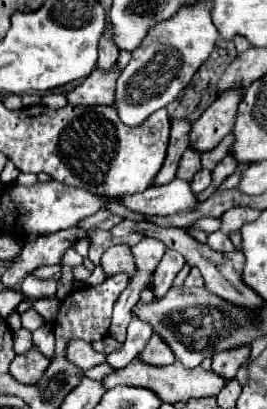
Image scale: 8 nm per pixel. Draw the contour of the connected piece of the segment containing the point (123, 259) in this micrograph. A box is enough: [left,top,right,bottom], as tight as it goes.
[100,244,136,278]

